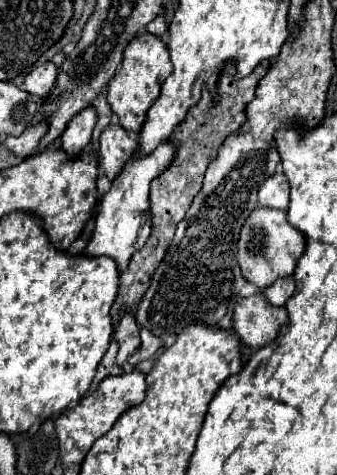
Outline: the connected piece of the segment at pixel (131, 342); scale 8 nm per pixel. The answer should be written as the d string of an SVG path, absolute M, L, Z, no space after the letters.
M263 61L263 63L259 63L259 67L255 67L255 71L251 75L235 79L235 65L227 63L225 71L221 73L221 79L217 83L219 103L213 105L211 97L207 93L203 93L201 101L195 107L191 107L191 111L187 113L181 127L177 127L173 131L173 135L169 137L169 143L175 145L173 161L159 177L155 177L151 181L151 195L149 195L151 223L153 223L151 235L149 235L147 243L131 257L127 271L119 277L119 295L111 307L113 339L119 343L119 353L117 353L119 367L125 367L127 359L139 349L141 341L139 341L139 327L135 323L135 313L137 313L137 307L151 283L155 269L159 267L159 263L167 251L167 245L171 243L171 239L175 235L175 227L185 217L185 211L191 205L191 199L197 195L203 175L207 171L207 165L215 159L217 149L221 147L225 137L229 133L233 133L235 129L239 129L239 125L245 121L245 105L247 105L247 101L253 99L257 83L267 73L269 65L271 65L269 61Z

